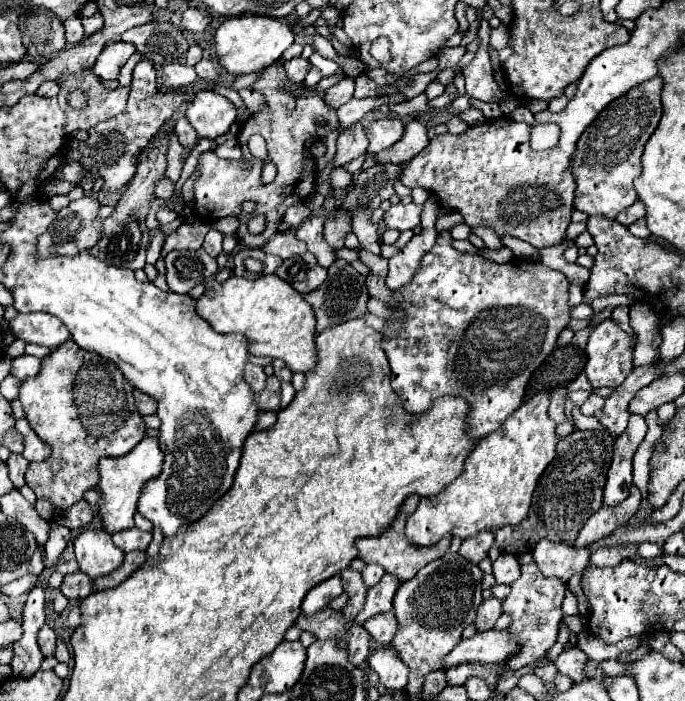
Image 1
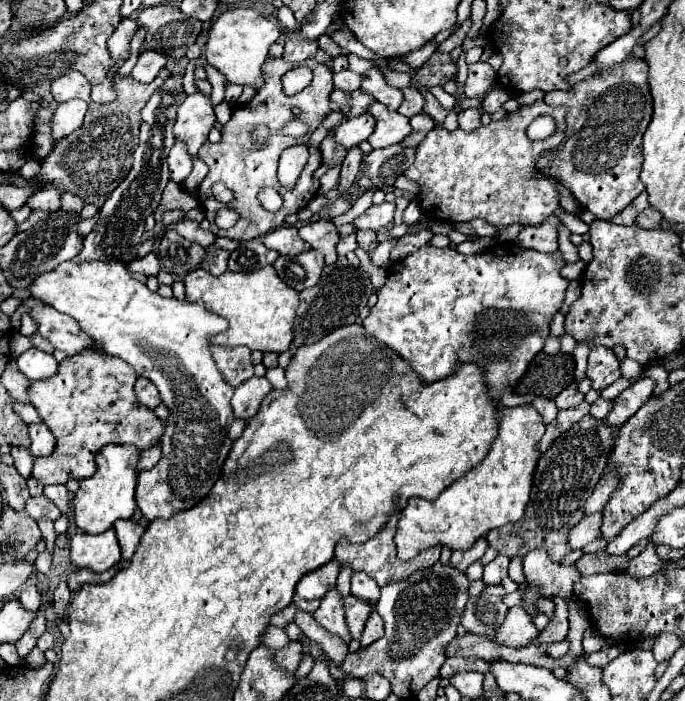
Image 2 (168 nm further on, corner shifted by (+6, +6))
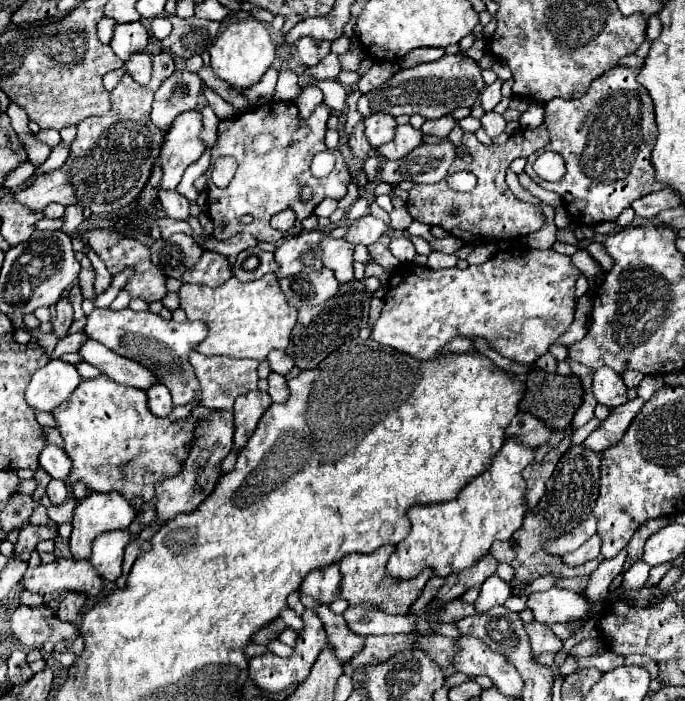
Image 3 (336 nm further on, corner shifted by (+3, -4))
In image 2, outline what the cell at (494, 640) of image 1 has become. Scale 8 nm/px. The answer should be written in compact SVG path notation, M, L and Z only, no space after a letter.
M513 606L505 618L505 622L495 630L493 642L509 648L523 648L529 646L539 636L539 630L535 628L533 620L523 614L521 606Z

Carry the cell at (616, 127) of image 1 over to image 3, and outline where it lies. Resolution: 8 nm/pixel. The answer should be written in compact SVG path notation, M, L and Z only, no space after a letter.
M616 66L594 80L582 98L572 102L554 98L544 104L544 126L550 134L546 150L552 150L564 158L566 174L558 182L540 180L532 170L540 150L528 156L524 172L542 188L556 192L562 198L570 220L580 226L614 222L634 200L666 186L656 182L654 166L650 162L658 136L652 98L648 90L638 84L636 76L638 68Z

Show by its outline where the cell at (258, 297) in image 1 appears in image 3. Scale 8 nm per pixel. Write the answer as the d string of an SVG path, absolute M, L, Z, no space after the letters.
M266 274L254 282L240 282L232 276L216 288L184 284L178 296L186 318L190 322L202 320L208 326L208 336L196 346L196 352L200 354L254 358L262 362L270 350L286 350L290 332L296 324L296 310L286 304L286 296L282 294L274 274Z

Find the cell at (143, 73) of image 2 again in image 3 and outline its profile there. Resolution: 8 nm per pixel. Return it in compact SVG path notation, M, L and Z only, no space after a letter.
M136 52L124 62L124 72L128 72L138 84L148 84L150 74L152 74L152 64L150 56L146 52Z

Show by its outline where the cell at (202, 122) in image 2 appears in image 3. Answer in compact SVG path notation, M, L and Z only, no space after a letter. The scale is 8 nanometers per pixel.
M196 110L182 112L174 120L170 132L166 134L160 154L162 180L158 188L174 190L180 184L184 170L202 156L204 144L200 140L200 130L202 130L202 114Z

